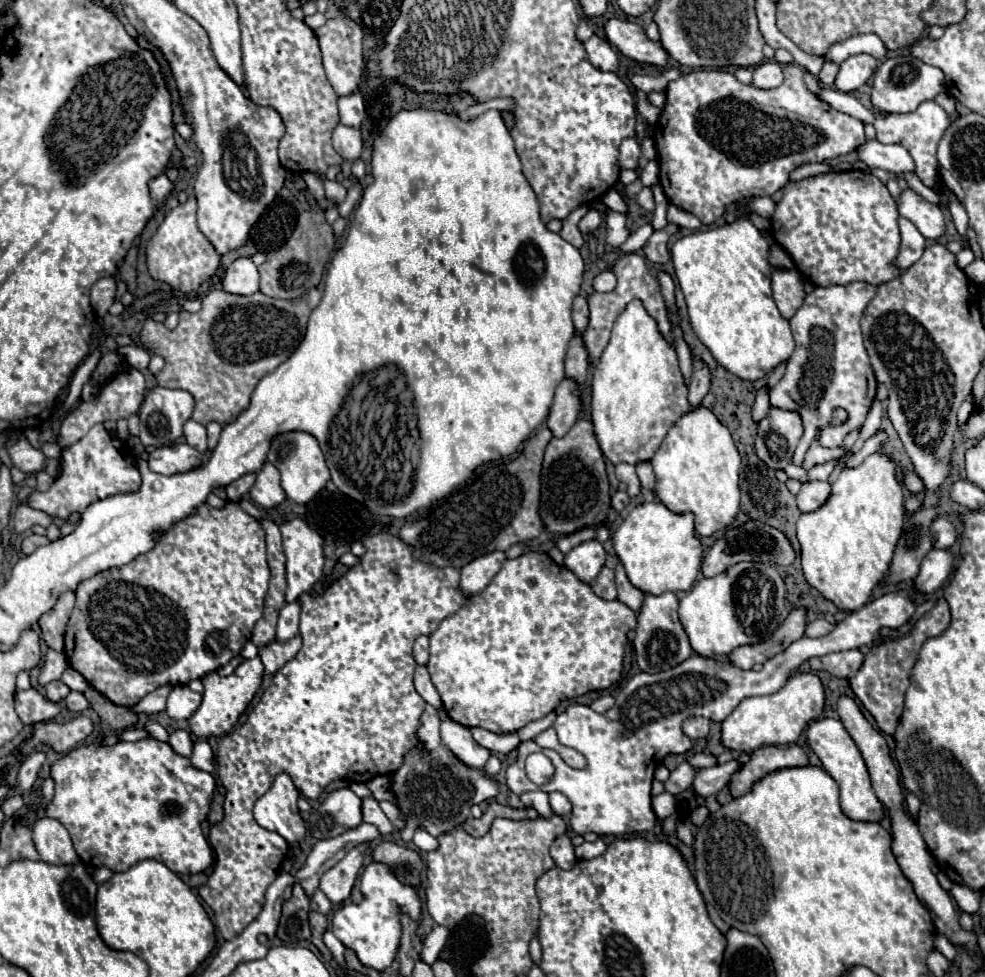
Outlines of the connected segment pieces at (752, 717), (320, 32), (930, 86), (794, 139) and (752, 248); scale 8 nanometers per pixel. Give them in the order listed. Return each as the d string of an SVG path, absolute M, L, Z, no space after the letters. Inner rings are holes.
M813 672L793 674L787 684L771 694L745 698L721 724L721 744L737 752L753 752L769 744L793 744L807 728L807 724L821 716L825 704L825 692L821 680Z
M337 16L327 20L325 26L315 30L319 38L319 46L323 52L323 66L325 74L337 92L337 96L347 96L357 90L361 74L363 74L363 54L361 54L361 42L363 42L363 30L357 22L353 22L349 16Z
M911 54L889 56L875 72L871 104L875 110L885 112L885 114L895 114L895 112L903 114L903 112L913 112L921 102L933 100L941 92L945 92L945 80L939 68L929 66Z
M783 66L785 82L775 90L747 86L725 70L693 70L667 84L665 108L655 124L655 148L659 182L667 200L691 214L705 226L723 218L729 204L751 196L773 196L789 182L791 170L801 164L825 162L849 154L865 142L863 122L837 112L805 86L805 72L799 66Z
M739 218L731 224L723 224L713 230L691 232L679 238L671 248L675 276L683 290L695 334L725 370L737 374L743 380L763 378L775 366L785 362L795 348L789 320L785 320L779 314L771 296L771 270L773 270L773 266L769 264L771 246L773 238L769 234L757 230L753 222Z

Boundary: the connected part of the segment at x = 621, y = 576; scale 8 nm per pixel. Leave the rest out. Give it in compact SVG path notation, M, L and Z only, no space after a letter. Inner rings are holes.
M621 564L615 568L615 584L617 584L617 600L621 600L625 606L629 606L637 614L643 604L643 594L627 580Z

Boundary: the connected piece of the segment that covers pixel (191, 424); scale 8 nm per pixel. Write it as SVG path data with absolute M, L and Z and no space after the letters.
M187 420L185 422L185 442L193 448L197 448L199 452L207 450L207 432L205 426L195 422L195 420Z

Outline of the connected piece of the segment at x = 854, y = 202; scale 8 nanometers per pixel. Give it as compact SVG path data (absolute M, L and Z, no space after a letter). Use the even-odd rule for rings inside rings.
M863 170L829 172L785 186L783 198L777 204L775 214L771 218L771 236L783 250L789 252L797 270L817 286L849 284L855 280L879 286L903 274L903 270L897 266L899 254L897 216L899 216L897 204L877 176Z

